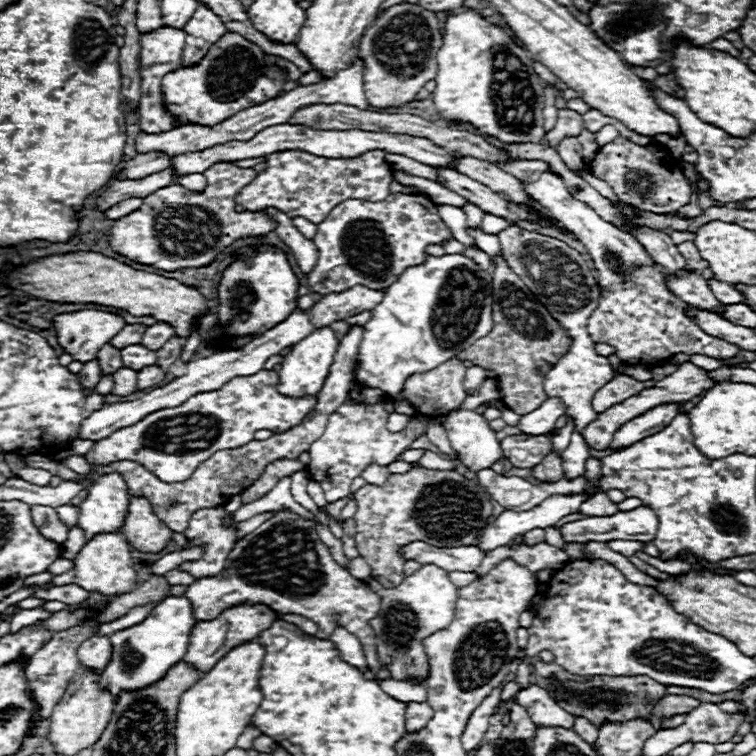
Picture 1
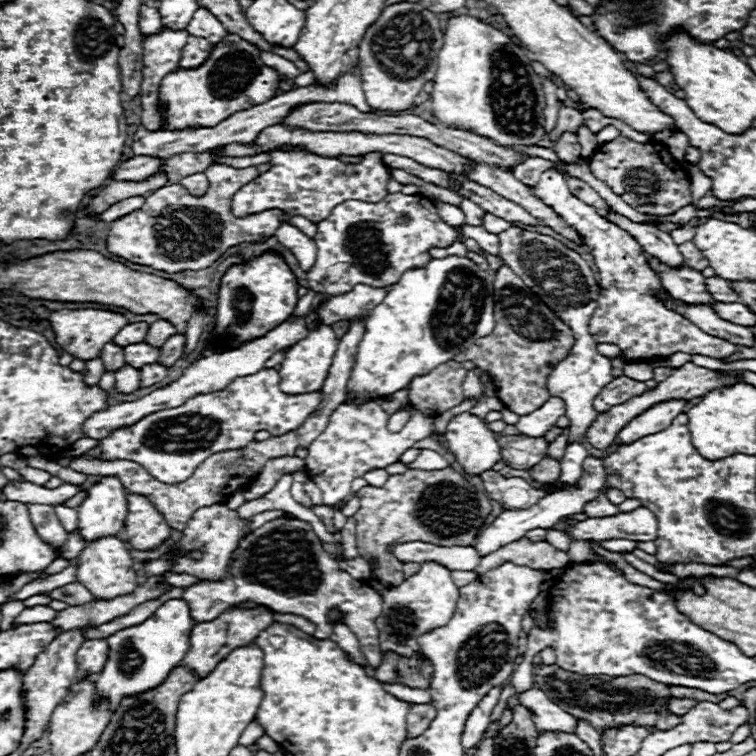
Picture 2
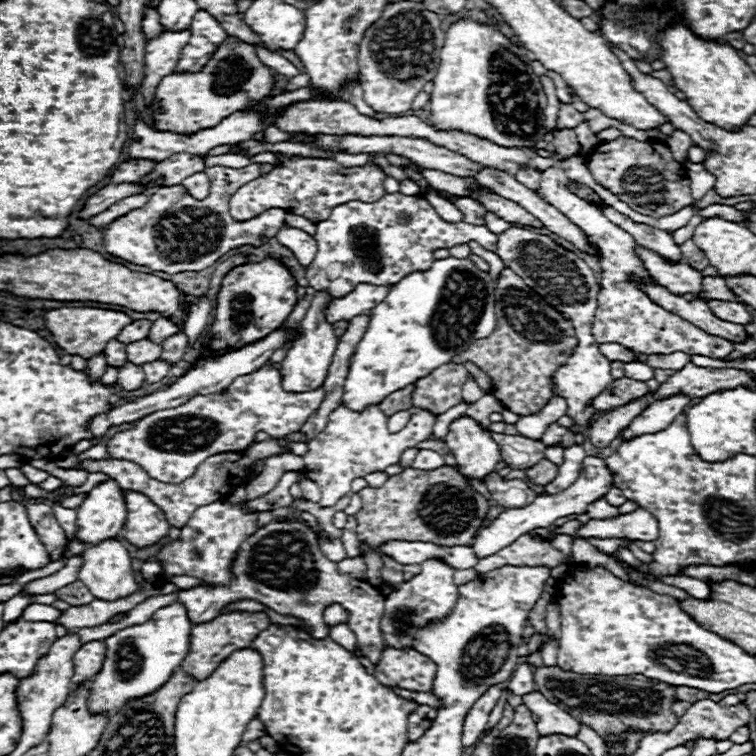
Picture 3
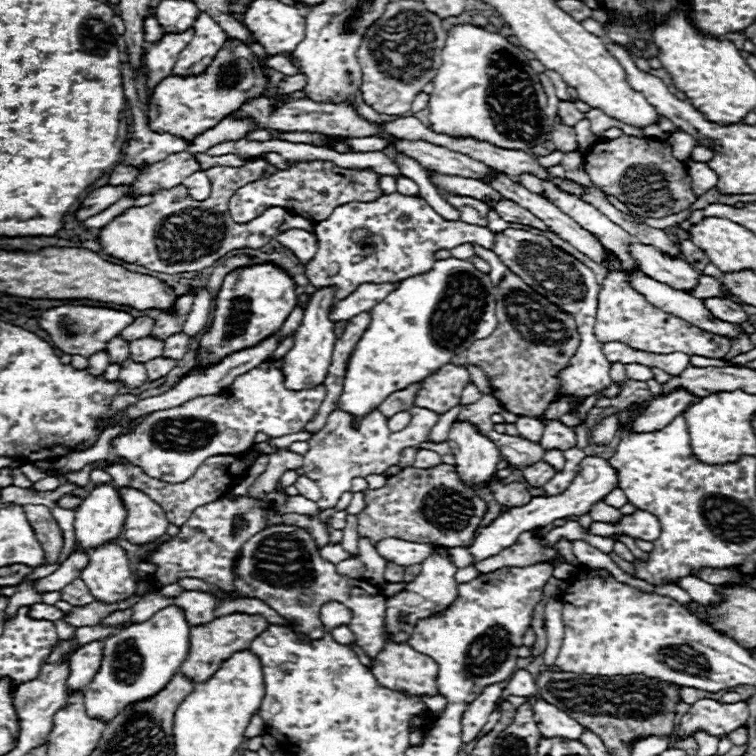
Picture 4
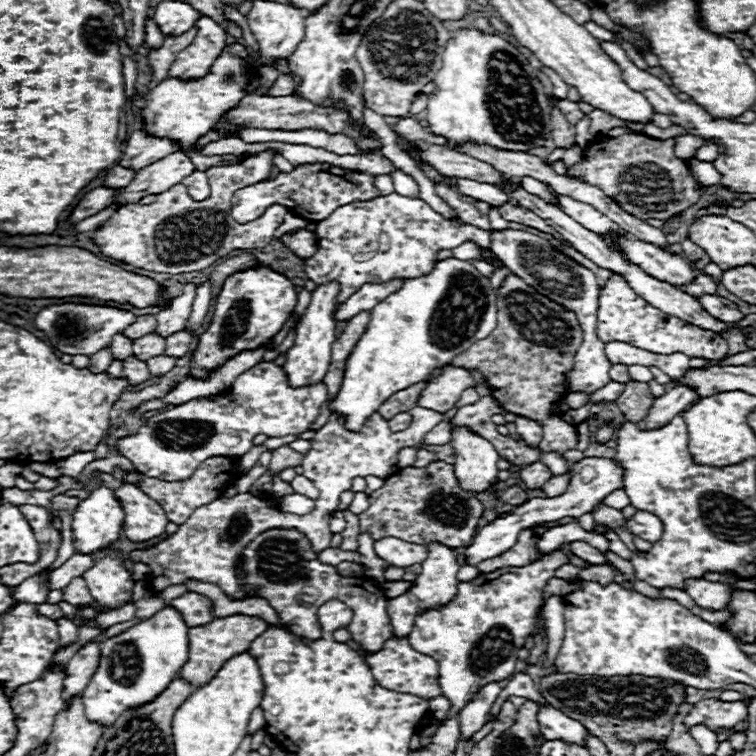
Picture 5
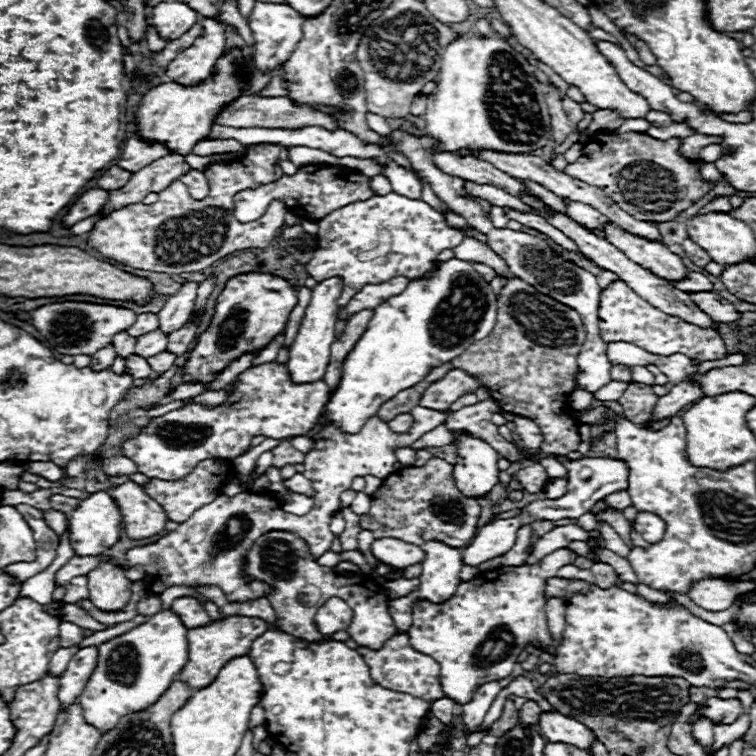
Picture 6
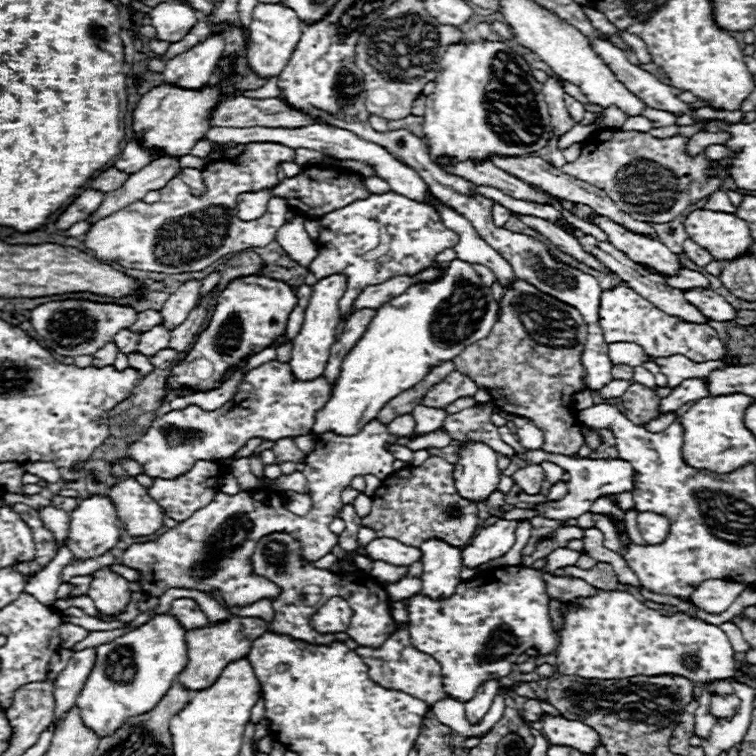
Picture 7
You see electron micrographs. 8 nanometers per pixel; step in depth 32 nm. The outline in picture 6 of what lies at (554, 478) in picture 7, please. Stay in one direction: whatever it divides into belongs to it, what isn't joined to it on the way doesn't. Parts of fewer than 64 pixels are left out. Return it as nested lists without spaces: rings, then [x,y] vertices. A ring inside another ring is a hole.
[[[544,458],[544,462],[540,462],[540,464],[546,468],[546,474],[549,477],[548,481],[560,478],[560,476],[566,474],[566,468],[560,462],[556,462],[554,458]]]

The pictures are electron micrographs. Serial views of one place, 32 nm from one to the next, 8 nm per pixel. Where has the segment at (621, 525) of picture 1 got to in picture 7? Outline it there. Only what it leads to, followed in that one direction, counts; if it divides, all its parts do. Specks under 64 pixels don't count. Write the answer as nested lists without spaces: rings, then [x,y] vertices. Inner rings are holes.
[[[640,512],[638,514],[638,530],[640,530],[646,544],[660,544],[668,536],[670,522],[662,514]]]

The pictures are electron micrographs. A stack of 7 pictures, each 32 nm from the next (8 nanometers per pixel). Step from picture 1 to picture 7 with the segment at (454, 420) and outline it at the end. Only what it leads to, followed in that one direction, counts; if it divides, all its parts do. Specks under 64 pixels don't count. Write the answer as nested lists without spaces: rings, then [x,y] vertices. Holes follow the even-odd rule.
[[[468,442],[460,450],[460,458],[454,466],[454,484],[462,498],[472,502],[484,502],[498,488],[500,470],[498,470],[498,454],[482,444]]]

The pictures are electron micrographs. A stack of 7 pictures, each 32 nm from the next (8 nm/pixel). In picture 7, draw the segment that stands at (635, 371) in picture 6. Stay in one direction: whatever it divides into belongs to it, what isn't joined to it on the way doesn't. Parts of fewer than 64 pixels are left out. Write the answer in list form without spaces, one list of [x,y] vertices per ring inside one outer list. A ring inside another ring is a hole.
[[[636,366],[636,368],[634,368],[634,378],[632,378],[632,382],[646,384],[650,390],[656,390],[656,388],[658,388],[654,376],[652,376],[648,370],[642,370],[642,366]]]

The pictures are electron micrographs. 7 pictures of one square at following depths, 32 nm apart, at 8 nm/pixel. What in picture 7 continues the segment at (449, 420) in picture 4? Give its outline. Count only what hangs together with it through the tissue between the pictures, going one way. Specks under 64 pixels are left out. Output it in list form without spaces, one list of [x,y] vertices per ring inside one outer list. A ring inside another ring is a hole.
[[[435,430],[410,441],[407,447],[412,451],[427,449],[430,447],[442,448],[448,446],[452,438],[444,430]]]

